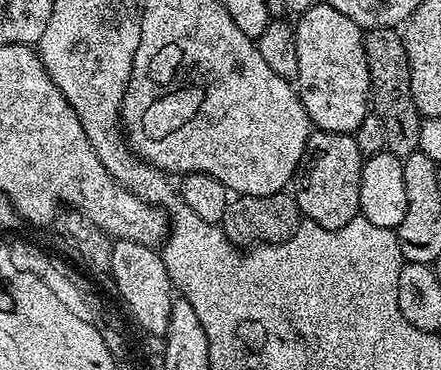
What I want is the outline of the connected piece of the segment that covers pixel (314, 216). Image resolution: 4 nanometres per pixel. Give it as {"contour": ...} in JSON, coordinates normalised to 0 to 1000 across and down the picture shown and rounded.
{"contour":[[[705,357],[676,459],[667,465],[662,530],[701,605],[769,619],[814,584],[821,414],[810,376],[791,359]]]}

